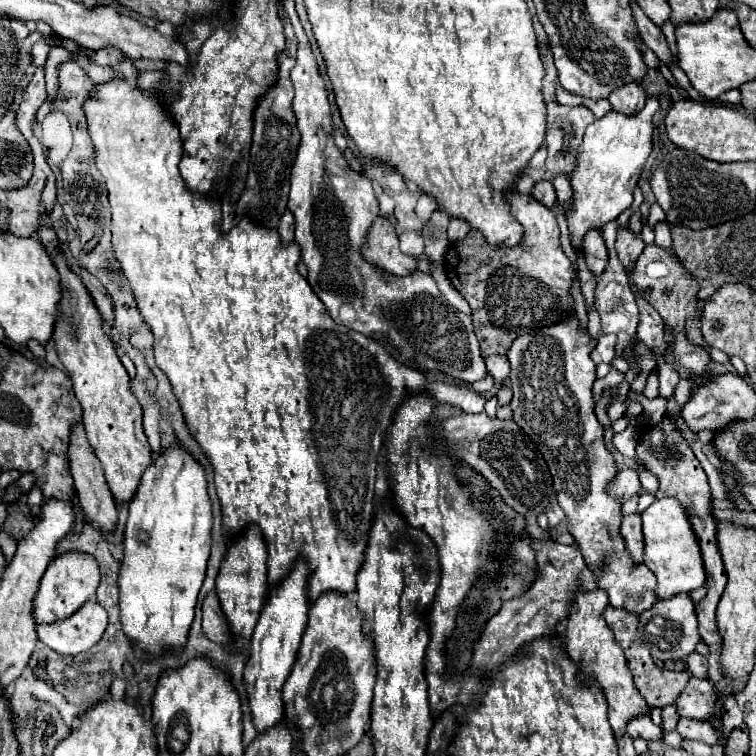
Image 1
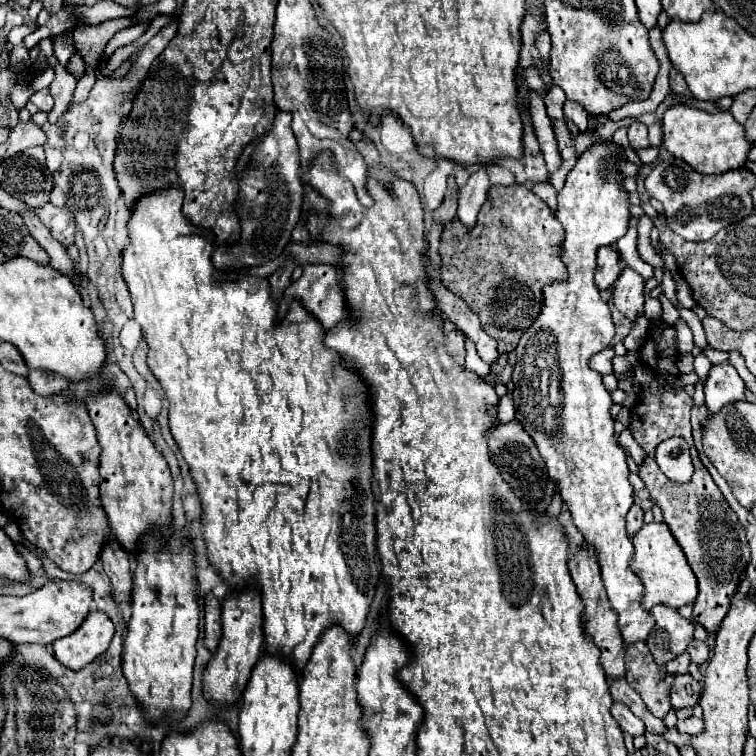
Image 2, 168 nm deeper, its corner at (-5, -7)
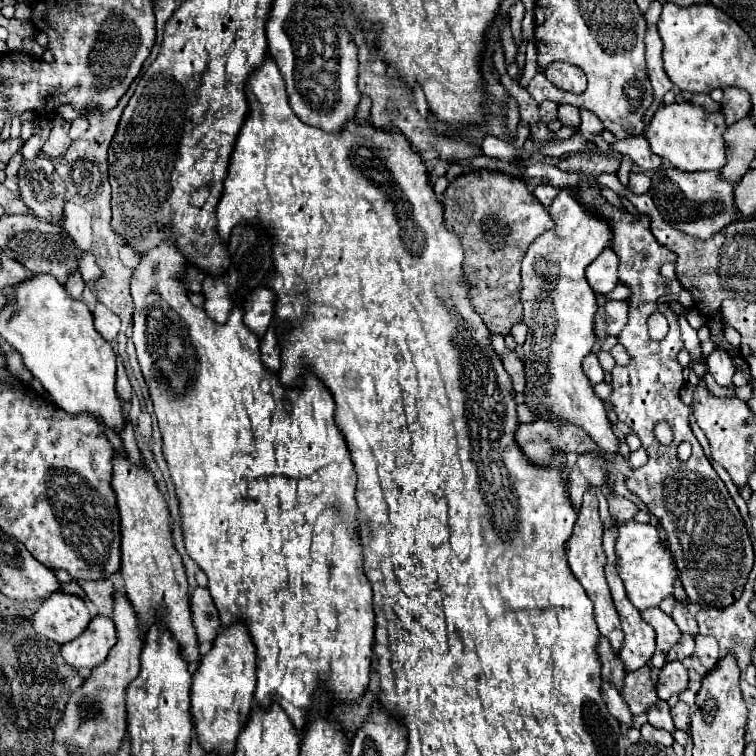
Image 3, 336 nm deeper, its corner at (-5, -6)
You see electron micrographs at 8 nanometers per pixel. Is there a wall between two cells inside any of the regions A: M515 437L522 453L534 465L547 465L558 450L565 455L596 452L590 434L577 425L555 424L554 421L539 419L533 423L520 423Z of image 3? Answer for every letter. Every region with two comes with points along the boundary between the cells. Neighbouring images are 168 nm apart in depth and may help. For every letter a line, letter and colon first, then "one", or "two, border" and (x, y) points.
A: one

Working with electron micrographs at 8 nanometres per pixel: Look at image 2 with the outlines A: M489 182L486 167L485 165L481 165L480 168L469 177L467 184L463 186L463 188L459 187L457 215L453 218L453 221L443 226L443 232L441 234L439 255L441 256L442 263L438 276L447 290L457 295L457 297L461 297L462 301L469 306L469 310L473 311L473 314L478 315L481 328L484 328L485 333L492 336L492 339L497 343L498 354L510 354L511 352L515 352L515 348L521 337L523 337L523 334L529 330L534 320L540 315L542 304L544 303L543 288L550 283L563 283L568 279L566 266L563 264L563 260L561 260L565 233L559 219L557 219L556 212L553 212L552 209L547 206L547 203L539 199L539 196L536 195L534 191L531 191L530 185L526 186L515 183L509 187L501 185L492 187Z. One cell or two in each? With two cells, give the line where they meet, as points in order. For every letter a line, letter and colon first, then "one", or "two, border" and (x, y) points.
A: two, border (491, 186), (486, 192), (486, 198), (472, 228), (464, 226), (456, 216)

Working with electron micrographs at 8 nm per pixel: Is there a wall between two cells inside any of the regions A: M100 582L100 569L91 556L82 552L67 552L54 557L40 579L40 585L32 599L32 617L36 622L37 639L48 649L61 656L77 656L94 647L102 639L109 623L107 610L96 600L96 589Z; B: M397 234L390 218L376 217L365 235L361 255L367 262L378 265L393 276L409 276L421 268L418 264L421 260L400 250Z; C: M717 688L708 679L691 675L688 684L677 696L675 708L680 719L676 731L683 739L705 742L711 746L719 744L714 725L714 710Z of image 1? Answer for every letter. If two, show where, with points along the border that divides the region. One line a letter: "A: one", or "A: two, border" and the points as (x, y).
A: two, border (95, 600), (86, 601), (69, 616), (61, 620), (53, 623), (39, 623), (37, 625)
B: one
C: two, border (680, 717), (687, 716), (695, 719), (713, 720)

